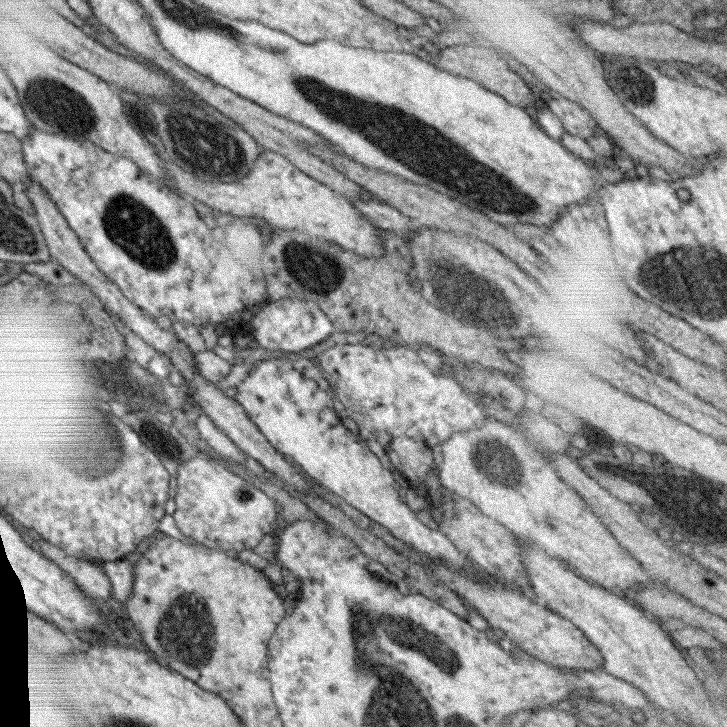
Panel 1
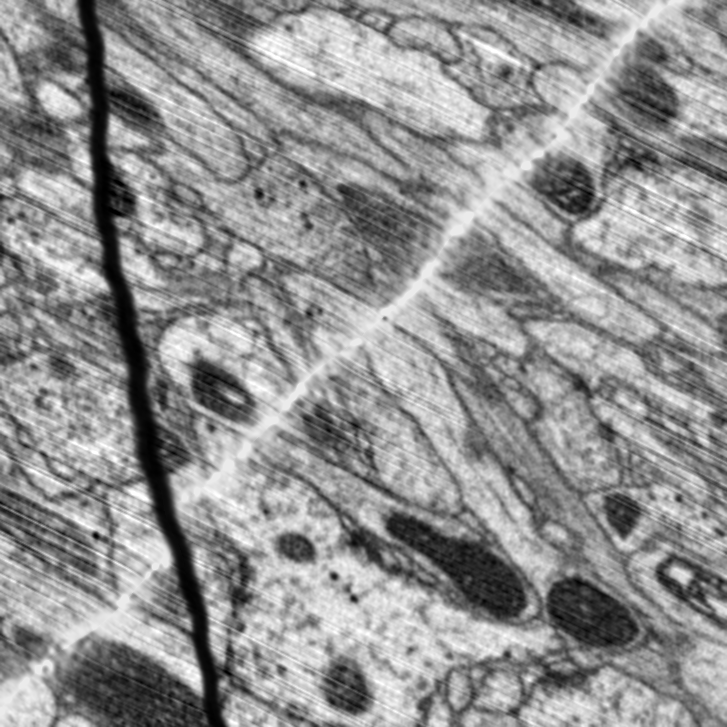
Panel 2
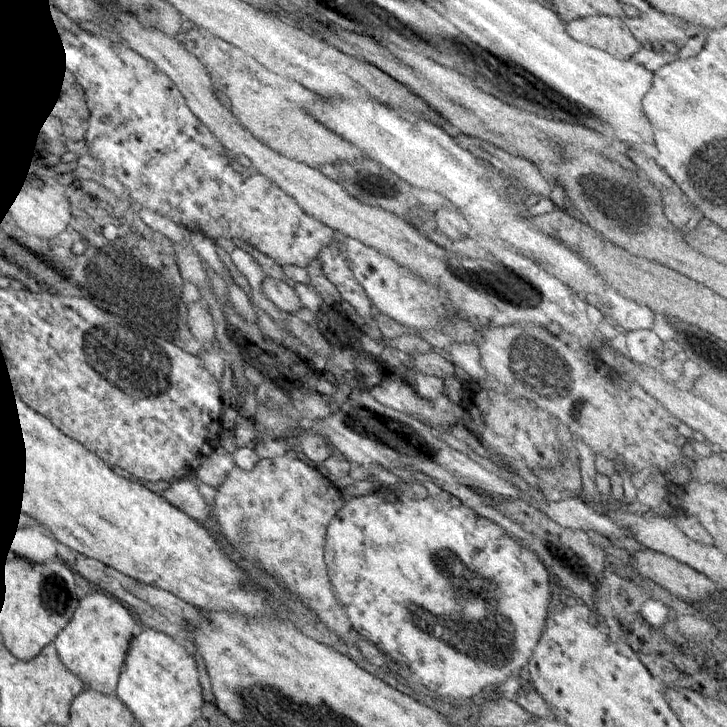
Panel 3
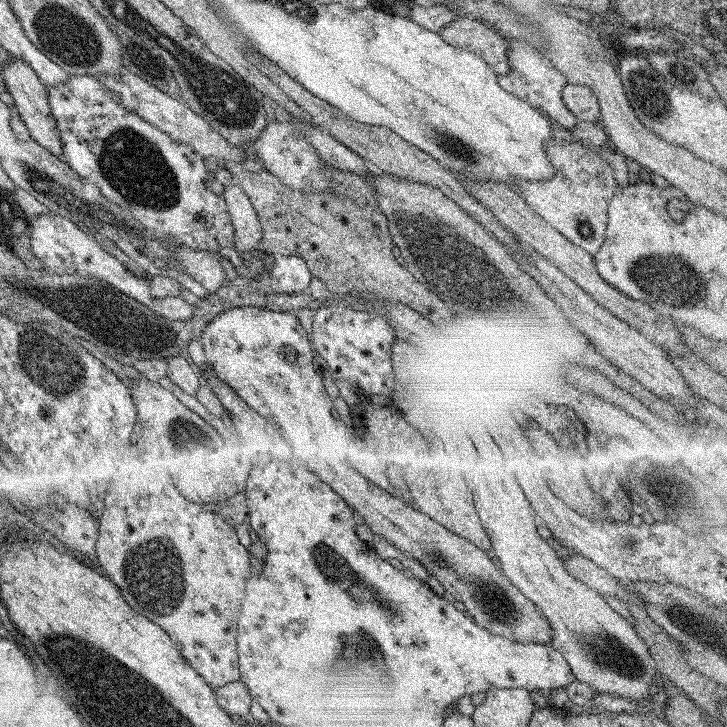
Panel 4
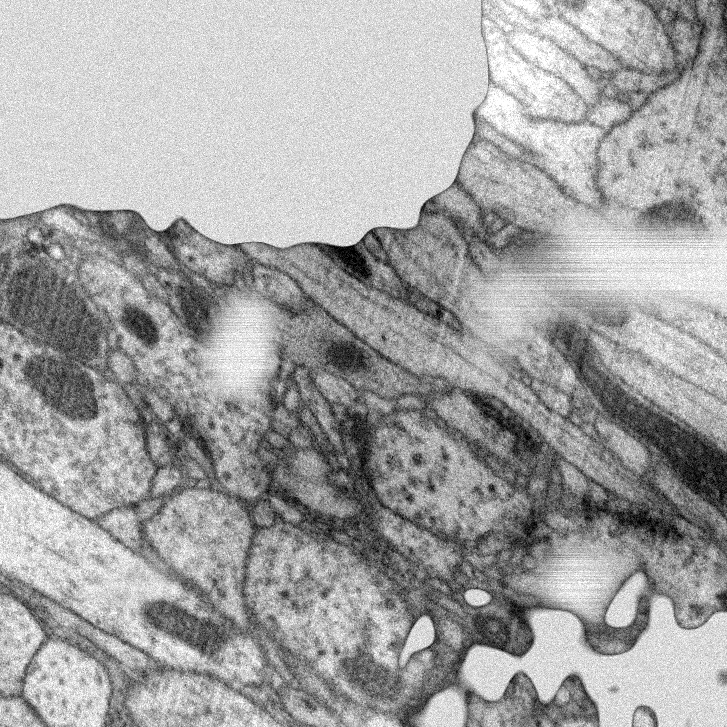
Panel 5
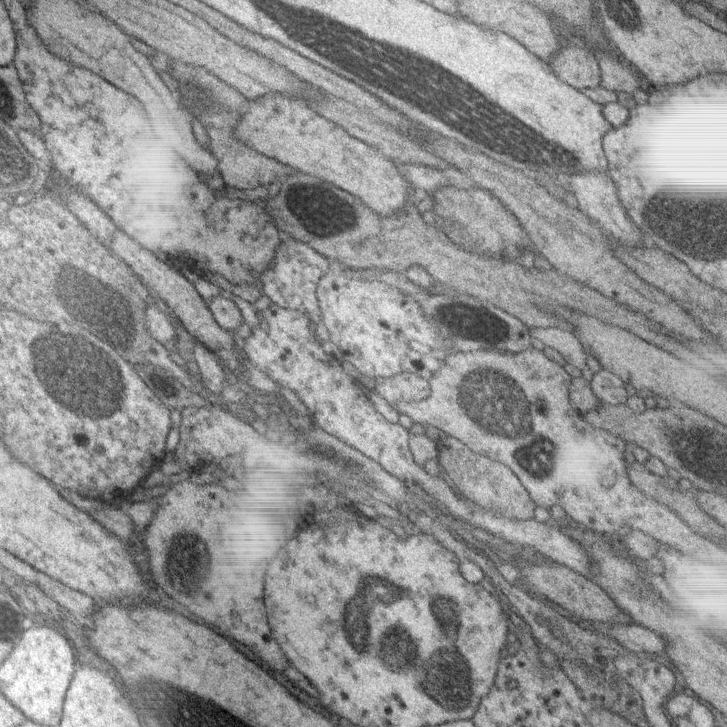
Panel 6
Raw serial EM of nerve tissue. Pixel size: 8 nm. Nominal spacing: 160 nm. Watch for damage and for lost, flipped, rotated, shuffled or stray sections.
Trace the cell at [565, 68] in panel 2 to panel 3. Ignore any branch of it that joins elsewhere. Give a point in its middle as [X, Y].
[611, 35]

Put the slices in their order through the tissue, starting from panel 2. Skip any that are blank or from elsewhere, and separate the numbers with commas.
2, 4, 1, 6, 3, 5

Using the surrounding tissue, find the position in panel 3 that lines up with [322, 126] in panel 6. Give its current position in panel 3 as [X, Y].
[358, 98]

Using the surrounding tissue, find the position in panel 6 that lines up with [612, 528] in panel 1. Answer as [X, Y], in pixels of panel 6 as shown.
[610, 469]

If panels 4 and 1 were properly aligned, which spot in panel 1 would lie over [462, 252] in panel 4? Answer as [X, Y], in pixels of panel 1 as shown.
[474, 279]

